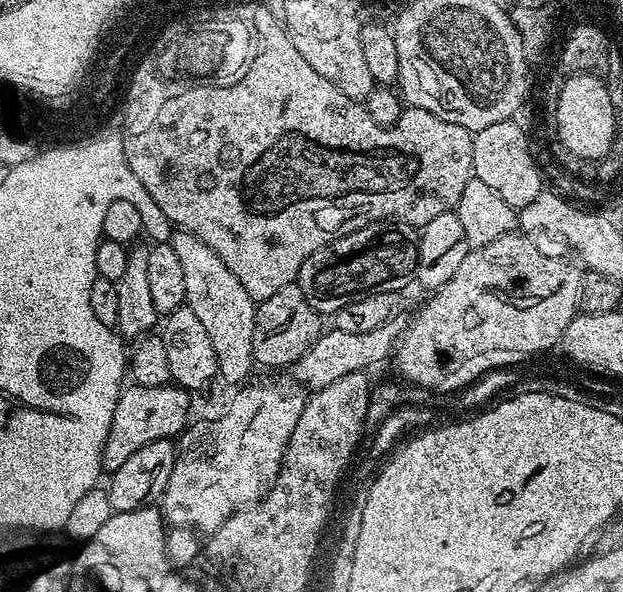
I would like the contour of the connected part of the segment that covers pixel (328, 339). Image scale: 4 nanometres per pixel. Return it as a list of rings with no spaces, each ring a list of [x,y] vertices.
[[[396,319],[388,320],[383,326],[379,326],[377,330],[370,330],[367,334],[346,334],[345,331],[334,327],[322,331],[321,337],[310,346],[307,354],[303,354],[303,358],[299,358],[297,363],[292,365],[292,379],[306,389],[316,390],[323,386],[331,386],[331,382],[343,378],[343,374],[373,370],[376,364],[388,361],[392,357],[403,331],[402,325],[397,323]]]

